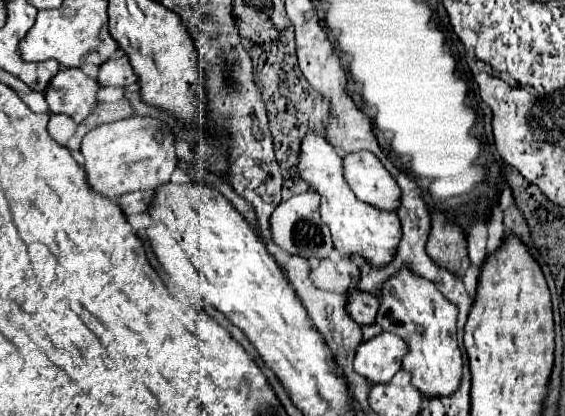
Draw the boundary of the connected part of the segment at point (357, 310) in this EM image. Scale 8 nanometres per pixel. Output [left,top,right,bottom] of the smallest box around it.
[346,289,378,325]

